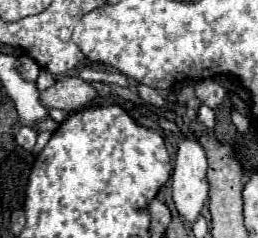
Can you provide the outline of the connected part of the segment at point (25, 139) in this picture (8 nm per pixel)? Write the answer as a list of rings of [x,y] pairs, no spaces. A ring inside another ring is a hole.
[[[20,127],[18,135],[16,135],[16,143],[20,147],[24,147],[26,151],[32,151],[34,143],[36,143],[36,131],[30,129],[30,127]]]

